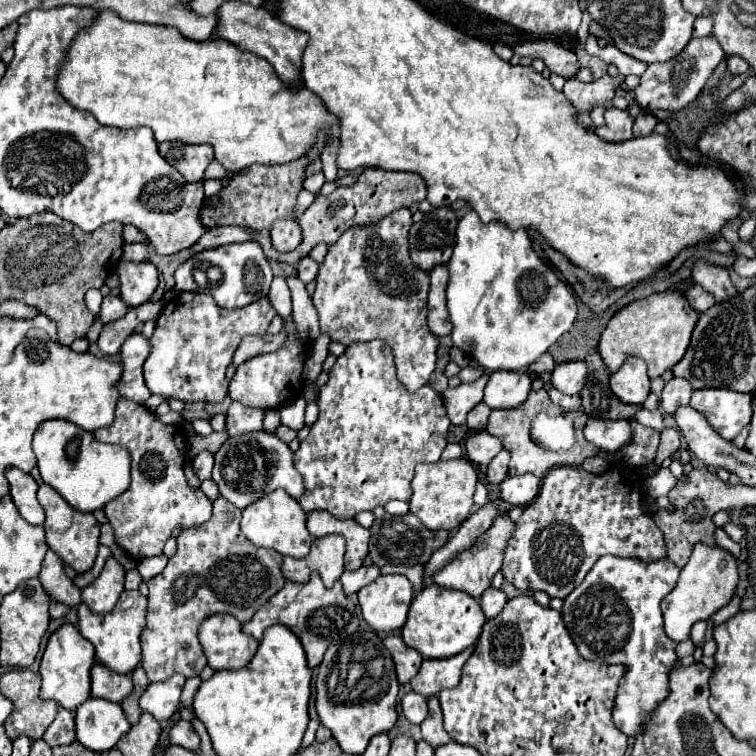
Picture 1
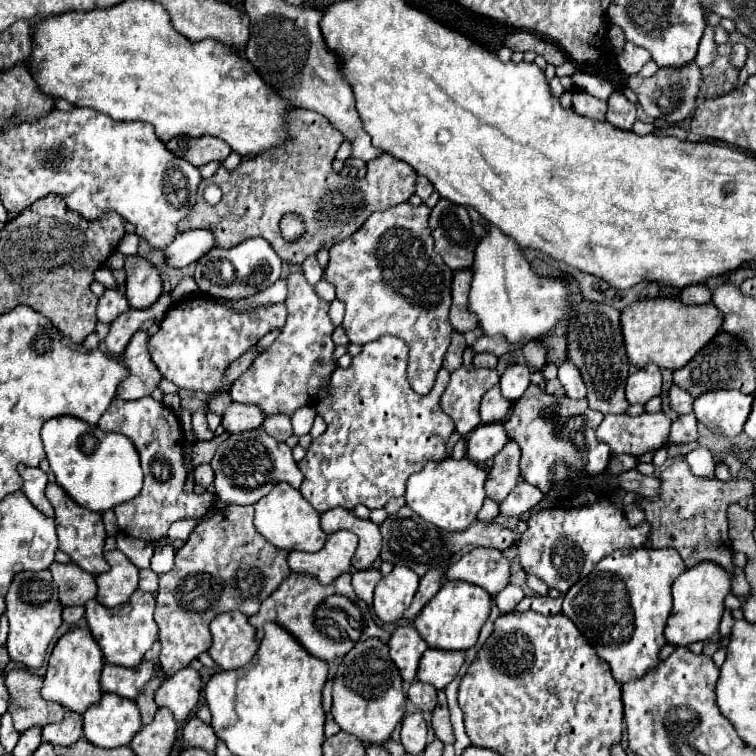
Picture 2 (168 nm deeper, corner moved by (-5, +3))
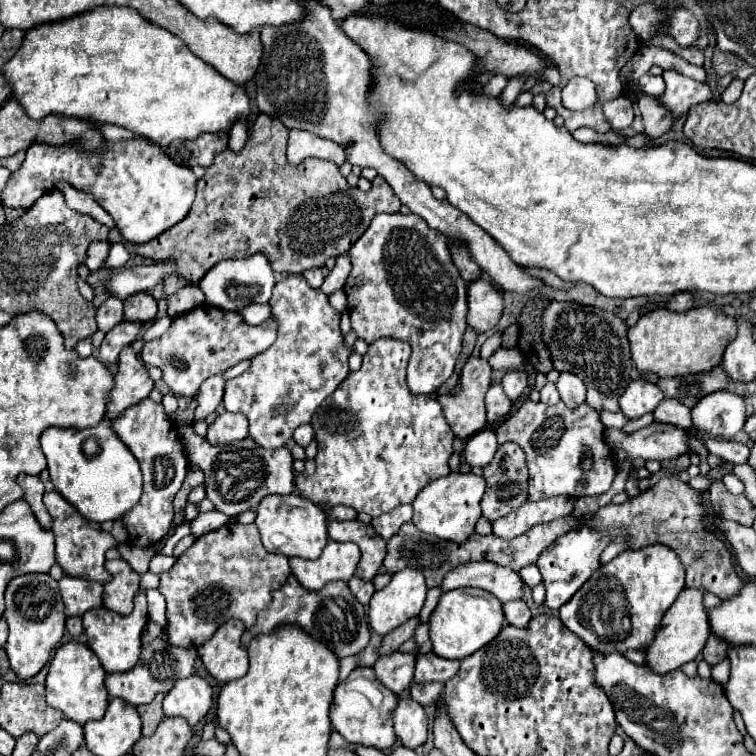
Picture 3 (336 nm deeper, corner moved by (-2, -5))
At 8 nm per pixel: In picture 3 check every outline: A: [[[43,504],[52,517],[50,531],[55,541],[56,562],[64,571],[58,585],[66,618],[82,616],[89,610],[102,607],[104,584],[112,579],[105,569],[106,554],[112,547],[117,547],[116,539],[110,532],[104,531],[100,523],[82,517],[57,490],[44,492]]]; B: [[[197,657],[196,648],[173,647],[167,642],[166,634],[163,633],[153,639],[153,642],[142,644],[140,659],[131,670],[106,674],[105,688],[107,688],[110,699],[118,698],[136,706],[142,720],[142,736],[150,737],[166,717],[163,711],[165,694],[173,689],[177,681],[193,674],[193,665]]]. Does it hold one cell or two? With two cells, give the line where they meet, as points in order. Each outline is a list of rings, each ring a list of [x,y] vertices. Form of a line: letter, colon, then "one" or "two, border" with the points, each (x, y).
A: two, border (64, 575), (68, 574), (89, 580), (97, 580), (103, 584)
B: two, border (164, 694), (158, 693), (148, 702), (136, 706)

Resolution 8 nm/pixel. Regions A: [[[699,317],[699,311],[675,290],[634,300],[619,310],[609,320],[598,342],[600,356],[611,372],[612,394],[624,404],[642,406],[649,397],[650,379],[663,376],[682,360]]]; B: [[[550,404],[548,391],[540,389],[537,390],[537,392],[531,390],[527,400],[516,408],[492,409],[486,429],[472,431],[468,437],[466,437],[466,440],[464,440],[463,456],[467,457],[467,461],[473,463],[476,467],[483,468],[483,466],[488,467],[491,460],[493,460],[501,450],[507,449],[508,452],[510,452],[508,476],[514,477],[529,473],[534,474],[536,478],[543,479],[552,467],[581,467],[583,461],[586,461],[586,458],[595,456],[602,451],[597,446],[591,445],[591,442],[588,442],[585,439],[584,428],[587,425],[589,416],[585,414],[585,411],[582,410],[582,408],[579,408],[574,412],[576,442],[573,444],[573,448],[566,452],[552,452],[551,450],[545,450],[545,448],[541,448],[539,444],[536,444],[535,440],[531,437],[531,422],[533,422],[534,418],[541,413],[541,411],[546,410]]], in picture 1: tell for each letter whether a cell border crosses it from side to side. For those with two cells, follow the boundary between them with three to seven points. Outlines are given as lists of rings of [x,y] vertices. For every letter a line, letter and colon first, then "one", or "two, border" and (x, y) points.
A: two, border (611, 373), (633, 356), (646, 364), (650, 378)
B: two, border (486, 428), (500, 441), (504, 448)

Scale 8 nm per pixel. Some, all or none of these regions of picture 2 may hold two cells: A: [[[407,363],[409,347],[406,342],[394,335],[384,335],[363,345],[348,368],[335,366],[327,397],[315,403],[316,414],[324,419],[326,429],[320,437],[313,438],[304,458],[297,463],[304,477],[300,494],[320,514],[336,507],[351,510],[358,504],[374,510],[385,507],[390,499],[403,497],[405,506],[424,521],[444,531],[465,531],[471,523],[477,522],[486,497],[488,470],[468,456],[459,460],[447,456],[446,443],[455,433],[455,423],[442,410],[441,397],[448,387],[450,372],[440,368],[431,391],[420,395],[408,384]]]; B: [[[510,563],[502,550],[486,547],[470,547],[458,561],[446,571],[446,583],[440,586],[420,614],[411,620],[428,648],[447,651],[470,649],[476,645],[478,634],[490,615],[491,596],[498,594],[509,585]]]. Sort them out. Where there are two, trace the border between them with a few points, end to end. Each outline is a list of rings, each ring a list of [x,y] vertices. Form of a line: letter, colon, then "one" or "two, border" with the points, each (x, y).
A: two, border (446, 455), (442, 460), (429, 461), (420, 470), (416, 471), (406, 481), (403, 496)
B: two, border (447, 580), (459, 579), (471, 582), (483, 588), (490, 596)

